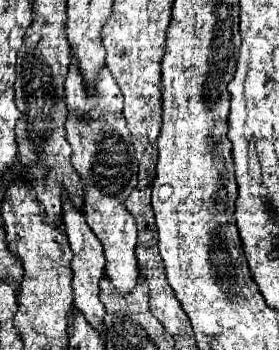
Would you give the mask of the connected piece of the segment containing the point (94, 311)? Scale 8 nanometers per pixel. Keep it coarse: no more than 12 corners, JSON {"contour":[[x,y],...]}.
{"contour":[[63,199],[75,309],[103,333],[105,255],[81,211]]}

